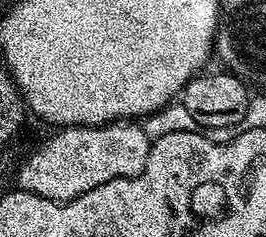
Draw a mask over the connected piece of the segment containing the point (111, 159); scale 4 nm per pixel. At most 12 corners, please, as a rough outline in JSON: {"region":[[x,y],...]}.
{"region":[[138,122],[55,131],[17,187],[75,200],[139,176],[152,141]]}

